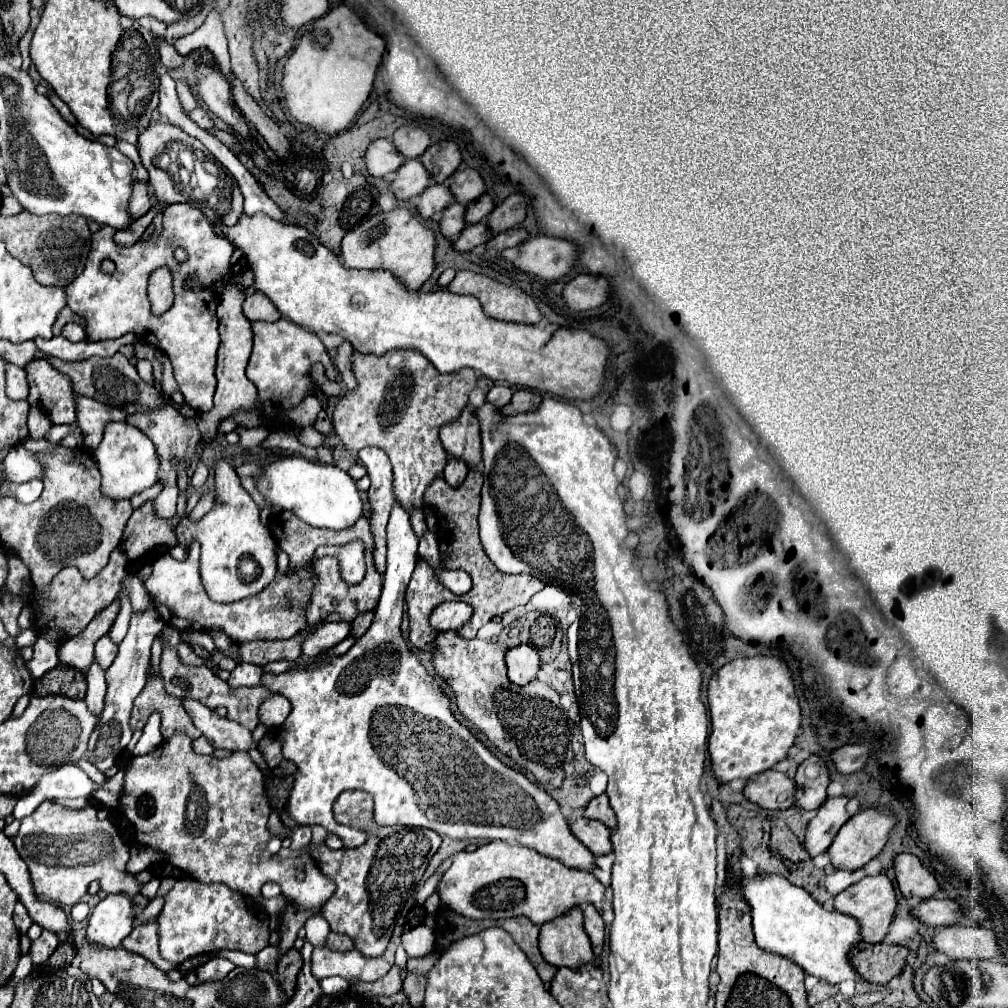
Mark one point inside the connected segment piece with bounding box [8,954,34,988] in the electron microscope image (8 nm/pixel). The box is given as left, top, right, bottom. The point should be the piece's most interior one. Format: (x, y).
(25, 966)

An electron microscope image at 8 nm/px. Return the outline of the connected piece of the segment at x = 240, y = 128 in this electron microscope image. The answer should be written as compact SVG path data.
M204 68L196 72L196 88L198 96L206 102L210 112L214 112L218 118L222 118L226 124L230 124L232 130L236 130L240 136L248 138L246 120L242 118L240 110L230 100L230 86L224 80L224 76L218 70Z

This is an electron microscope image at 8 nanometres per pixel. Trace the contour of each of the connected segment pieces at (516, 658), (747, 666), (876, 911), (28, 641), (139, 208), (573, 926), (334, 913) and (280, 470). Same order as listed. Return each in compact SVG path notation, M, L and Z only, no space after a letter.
M528 644L510 648L506 652L506 666L508 666L508 680L512 684L516 684L516 686L530 684L540 670L538 650Z
M750 656L732 660L732 664L724 664L724 668L720 668L708 684L708 710L712 724L708 750L710 750L712 770L716 772L716 778L722 784L732 782L736 778L748 780L750 776L776 766L780 760L788 756L802 724L802 712L794 688L792 670L784 660L776 656Z
M876 874L876 876L864 876L860 882L848 886L836 896L836 912L854 916L860 922L860 932L862 938L870 944L878 944L886 938L888 928L894 920L894 910L896 910L896 894L890 878L886 874Z
M32 628L23 630L16 638L16 647L20 650L27 646L33 646L37 640L37 632Z
M136 180L132 188L132 200L128 202L128 210L132 212L132 218L140 218L150 210L150 186Z
M580 908L540 928L540 952L556 968L568 966L578 970L584 964L596 962L588 934L584 934L584 914Z
M350 790L338 796L334 804L336 820L356 828L368 830L368 840L358 848L330 850L318 846L310 850L310 856L318 862L324 876L336 884L336 892L322 906L322 916L328 920L332 932L346 934L354 940L354 946L368 958L378 958L388 948L392 938L396 916L414 888L418 870L428 860L434 846L438 850L442 838L438 832L428 828L404 828L396 826L374 826L372 824L372 798L362 790Z
M288 456L264 466L264 474L256 478L256 482L258 490L268 498L268 502L280 506L282 510L292 510L300 520L316 528L344 530L366 514L366 504L356 482L348 472L330 464L318 464Z

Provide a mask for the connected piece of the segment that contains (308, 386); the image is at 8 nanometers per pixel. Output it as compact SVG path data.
M280 318L276 322L264 322L264 320L254 320L252 322L252 332L254 332L254 348L248 364L248 380L256 384L258 390L258 404L246 410L236 410L234 412L234 422L244 428L266 428L266 410L292 410L296 408L306 396L312 396L320 392L318 382L312 378L310 370L316 362L324 364L326 378L336 380L336 368L330 362L330 356L320 342L320 338L298 326L292 324L288 318Z

